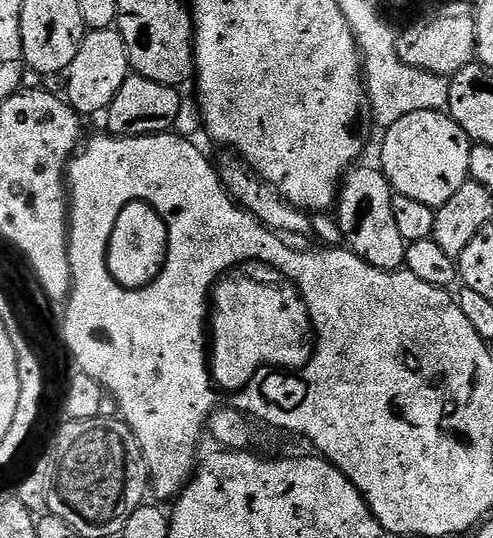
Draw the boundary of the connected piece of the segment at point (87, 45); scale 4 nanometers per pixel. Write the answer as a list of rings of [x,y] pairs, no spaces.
[[[117,27],[95,28],[87,31],[86,37],[80,42],[80,50],[76,50],[76,58],[72,58],[69,68],[64,73],[66,79],[65,99],[79,117],[94,116],[105,113],[110,107],[112,98],[124,86],[127,76],[131,75],[130,59],[120,38]]]

